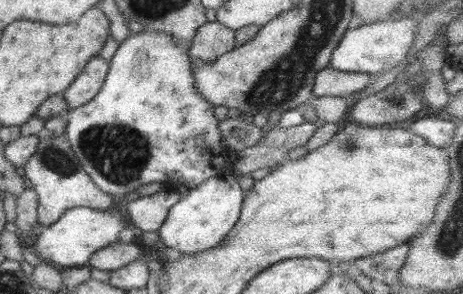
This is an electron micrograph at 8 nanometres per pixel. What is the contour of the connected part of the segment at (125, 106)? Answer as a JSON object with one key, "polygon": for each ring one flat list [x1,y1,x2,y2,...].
{"polygon":[[143,30,138,34,132,33,124,39,118,49,115,51,109,69,101,90,88,103,69,110,69,118,67,120,65,139,70,143,73,154,80,162,82,169,89,174,93,183,109,195,127,195,131,191,135,191,145,183,161,183,161,187,172,190,182,190,183,192,197,187,197,185,205,182,209,178,216,178,230,173,234,164,234,155,231,150,225,148,225,143,221,140,220,132,218,131,218,123,212,115,213,106,211,106,201,95,197,94,194,87,193,67,191,67,191,58,185,49,179,47,179,41,173,35,161,33,161,31]]}

